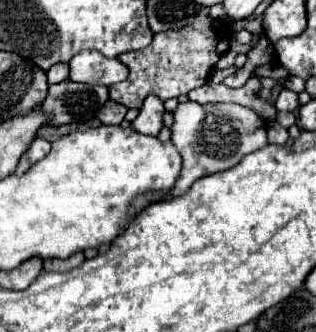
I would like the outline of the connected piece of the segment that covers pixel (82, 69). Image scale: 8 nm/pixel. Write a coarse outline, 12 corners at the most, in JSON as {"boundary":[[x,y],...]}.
{"boundary":[[95,50],[69,62],[69,78],[113,86],[127,78],[127,66]]}

